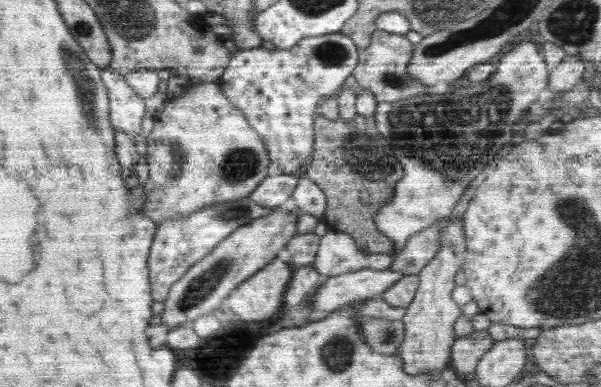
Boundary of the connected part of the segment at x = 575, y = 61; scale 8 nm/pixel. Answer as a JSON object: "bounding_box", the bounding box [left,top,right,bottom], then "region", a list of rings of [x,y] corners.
{"bounding_box":[549,55,585,96],"region":[[[566,55],[551,71],[549,96],[563,94],[573,89],[573,86],[583,78],[584,71],[585,61],[581,56]]]}

